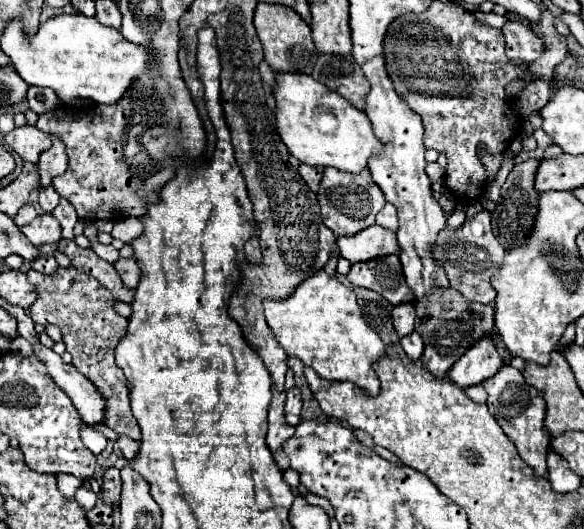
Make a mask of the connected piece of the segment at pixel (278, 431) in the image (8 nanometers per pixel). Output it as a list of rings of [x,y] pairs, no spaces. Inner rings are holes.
[[[271,388],[273,402],[269,410],[269,432],[267,432],[267,446],[273,452],[273,458],[281,470],[289,470],[289,458],[283,452],[283,442],[293,436],[293,426],[287,426],[283,420],[283,404],[285,404],[285,390]]]

